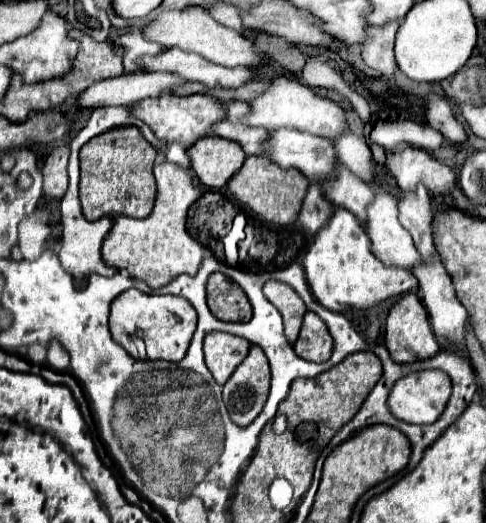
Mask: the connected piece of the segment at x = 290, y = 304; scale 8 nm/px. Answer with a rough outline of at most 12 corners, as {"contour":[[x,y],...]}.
{"contour":[[267,281],[263,293],[281,311],[285,335],[299,337],[303,299],[291,285]]}

